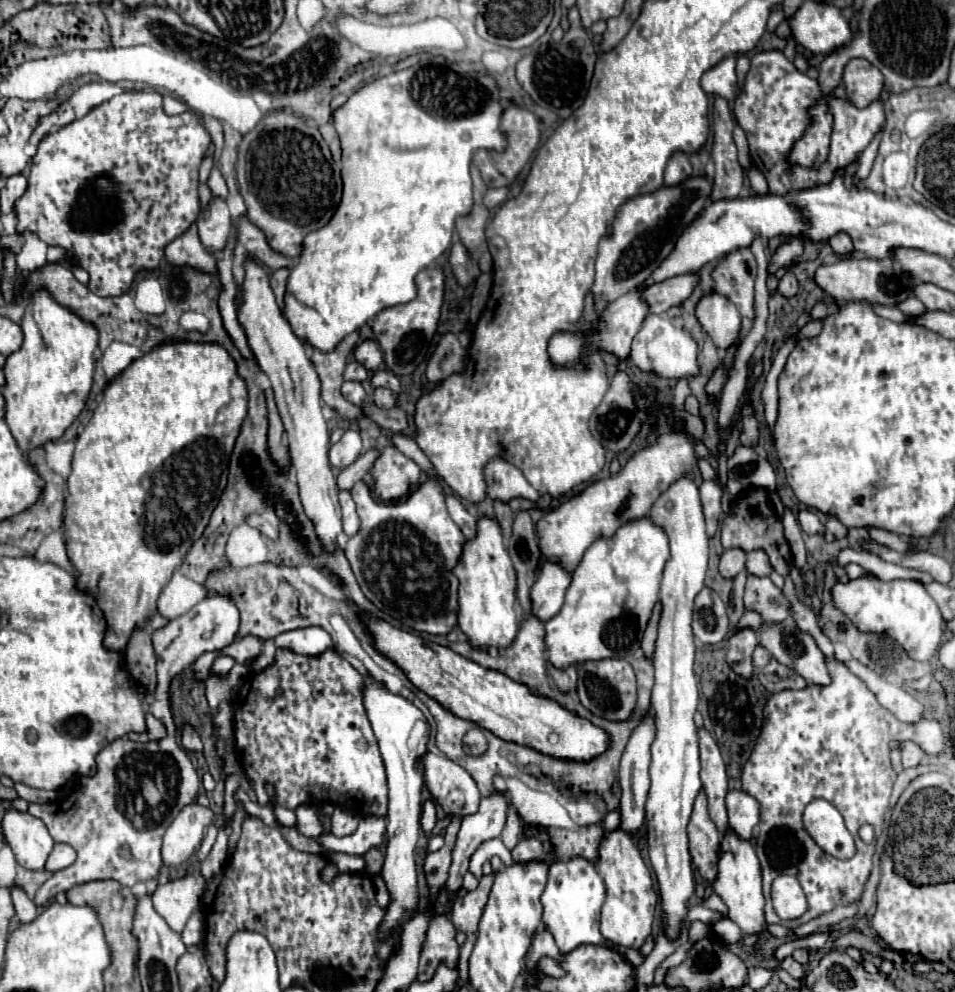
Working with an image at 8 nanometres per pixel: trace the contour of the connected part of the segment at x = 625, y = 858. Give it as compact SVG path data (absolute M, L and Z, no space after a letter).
M623 829L603 831L603 841L599 843L599 857L595 861L595 867L607 885L607 899L601 909L601 935L613 945L639 949L653 927L657 893L651 887L651 873L631 835Z

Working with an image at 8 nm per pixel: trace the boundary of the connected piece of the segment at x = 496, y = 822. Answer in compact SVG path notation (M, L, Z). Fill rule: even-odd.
M493 793L487 799L481 799L477 813L465 815L457 843L453 849L453 865L449 871L447 879L447 893L455 893L461 889L463 875L467 873L469 867L469 857L475 853L475 849L493 837L499 837L503 827L505 827L505 817L507 817L507 797L501 793Z

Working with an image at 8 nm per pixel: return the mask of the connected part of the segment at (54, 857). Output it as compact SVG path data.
M55 845L51 851L51 857L47 859L47 871L59 871L69 867L75 861L75 851L69 845Z

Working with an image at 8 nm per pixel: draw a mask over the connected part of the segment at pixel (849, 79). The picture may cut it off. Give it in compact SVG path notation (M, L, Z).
M851 59L843 71L847 99L855 107L867 107L877 101L883 91L883 75L865 59Z

